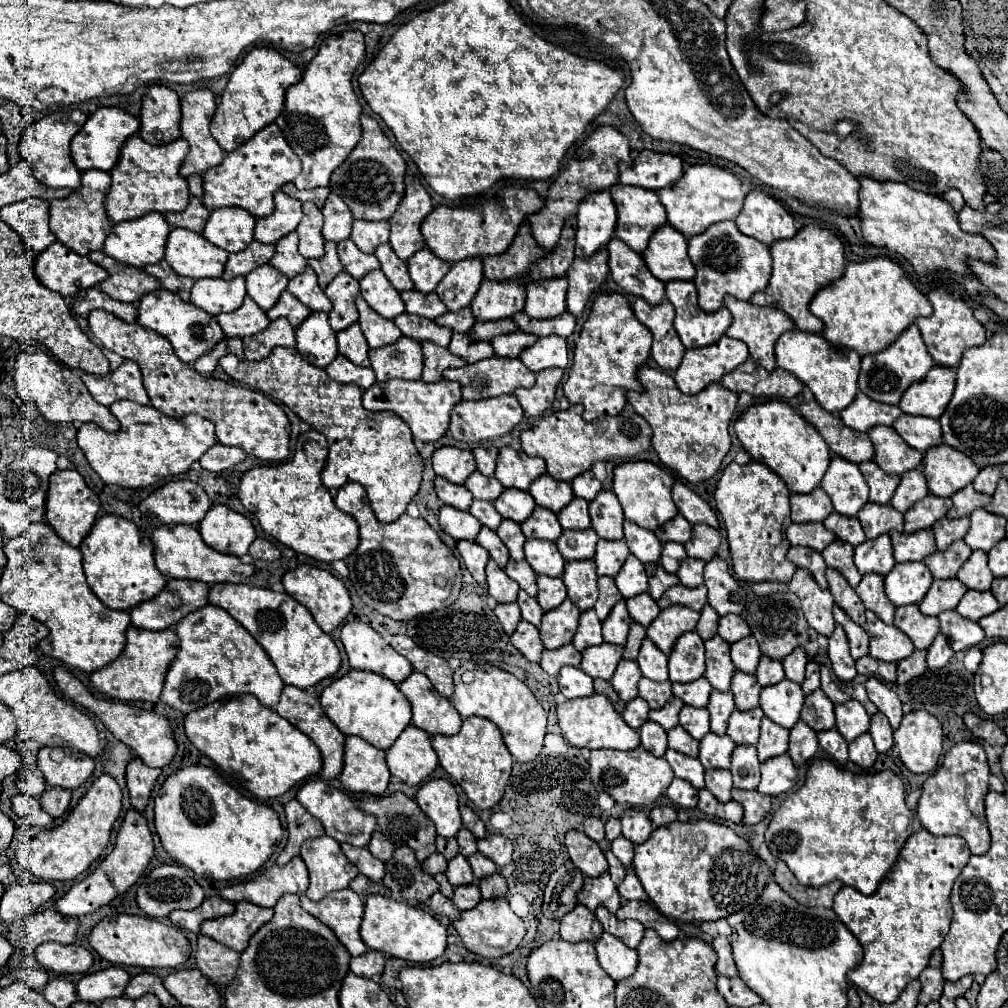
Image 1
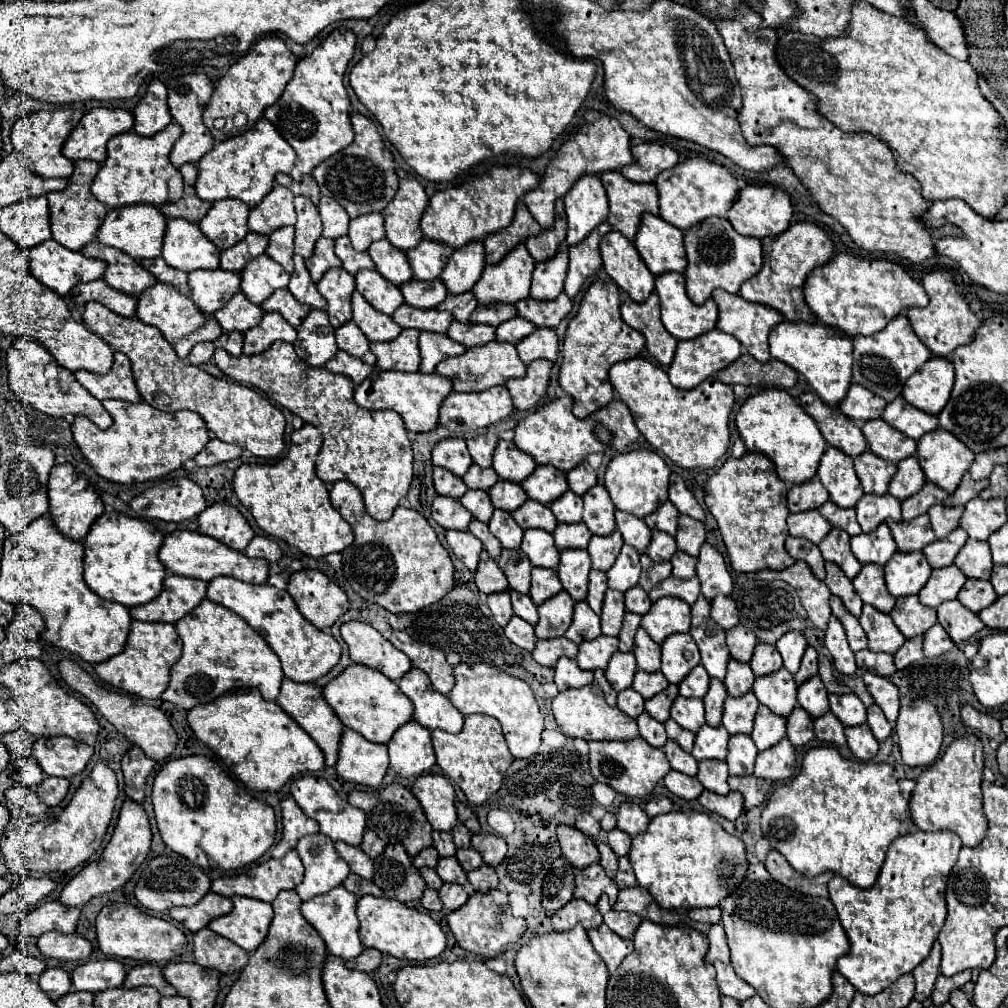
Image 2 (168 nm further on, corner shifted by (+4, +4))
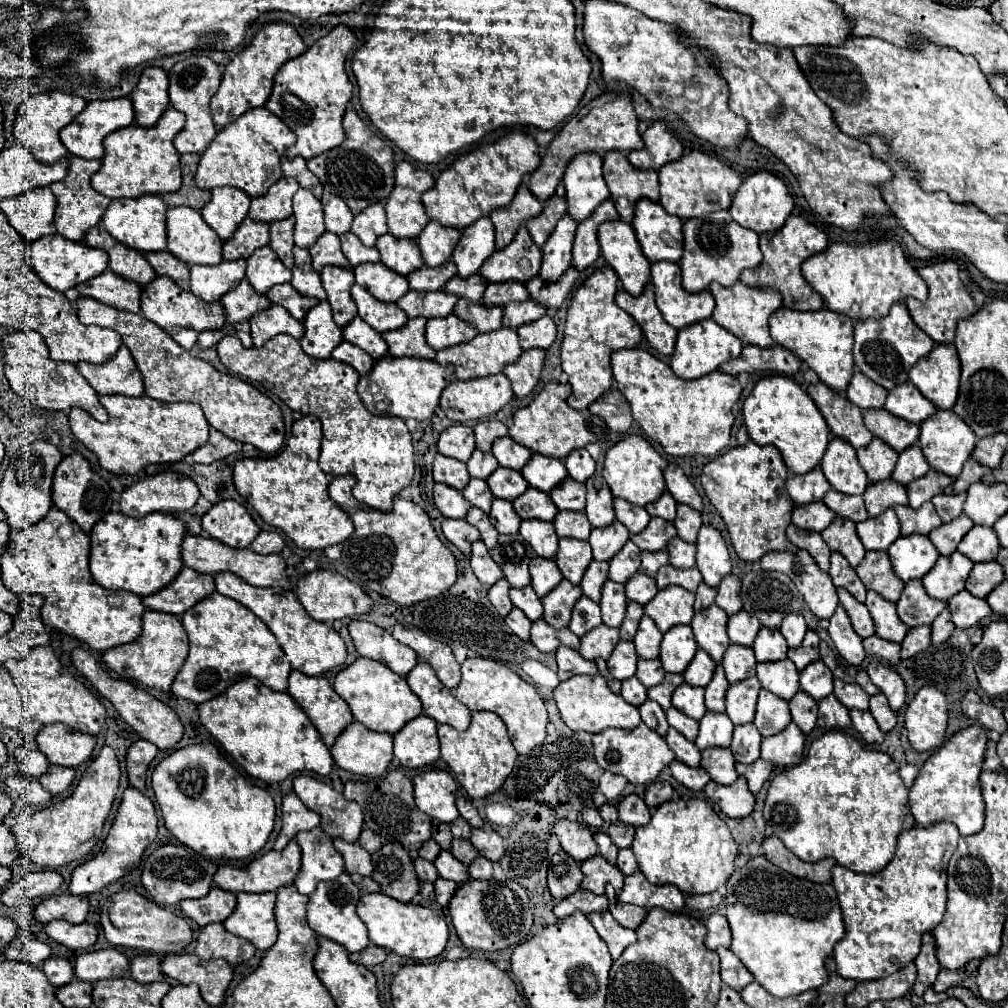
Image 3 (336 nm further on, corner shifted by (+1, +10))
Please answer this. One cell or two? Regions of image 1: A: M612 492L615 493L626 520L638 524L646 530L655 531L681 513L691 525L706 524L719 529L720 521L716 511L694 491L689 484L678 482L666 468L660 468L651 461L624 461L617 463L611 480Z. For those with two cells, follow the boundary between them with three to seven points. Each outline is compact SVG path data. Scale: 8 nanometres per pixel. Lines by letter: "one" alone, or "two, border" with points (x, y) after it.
A: two, border (675, 480), (671, 487), (671, 497), (678, 512)

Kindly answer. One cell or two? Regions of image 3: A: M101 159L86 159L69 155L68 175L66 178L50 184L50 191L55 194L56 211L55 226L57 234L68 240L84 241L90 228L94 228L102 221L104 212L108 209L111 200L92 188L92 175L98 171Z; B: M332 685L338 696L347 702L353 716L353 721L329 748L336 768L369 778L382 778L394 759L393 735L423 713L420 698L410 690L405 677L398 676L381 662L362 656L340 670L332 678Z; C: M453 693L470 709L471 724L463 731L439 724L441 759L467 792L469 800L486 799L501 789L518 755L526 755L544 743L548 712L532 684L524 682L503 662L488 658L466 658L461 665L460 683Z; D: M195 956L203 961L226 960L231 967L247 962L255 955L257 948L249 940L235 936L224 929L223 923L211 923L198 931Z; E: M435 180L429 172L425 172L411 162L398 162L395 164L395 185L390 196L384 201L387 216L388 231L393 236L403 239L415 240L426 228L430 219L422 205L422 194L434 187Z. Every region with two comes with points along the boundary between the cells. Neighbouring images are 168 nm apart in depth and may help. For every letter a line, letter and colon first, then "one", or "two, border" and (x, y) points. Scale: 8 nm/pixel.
A: one
B: two, border (353, 721), (359, 721), (370, 729), (385, 731), (392, 735)
C: two, border (471, 713), (478, 710), (493, 711), (502, 720), (506, 727), (507, 736), (519, 754)
D: one
E: one

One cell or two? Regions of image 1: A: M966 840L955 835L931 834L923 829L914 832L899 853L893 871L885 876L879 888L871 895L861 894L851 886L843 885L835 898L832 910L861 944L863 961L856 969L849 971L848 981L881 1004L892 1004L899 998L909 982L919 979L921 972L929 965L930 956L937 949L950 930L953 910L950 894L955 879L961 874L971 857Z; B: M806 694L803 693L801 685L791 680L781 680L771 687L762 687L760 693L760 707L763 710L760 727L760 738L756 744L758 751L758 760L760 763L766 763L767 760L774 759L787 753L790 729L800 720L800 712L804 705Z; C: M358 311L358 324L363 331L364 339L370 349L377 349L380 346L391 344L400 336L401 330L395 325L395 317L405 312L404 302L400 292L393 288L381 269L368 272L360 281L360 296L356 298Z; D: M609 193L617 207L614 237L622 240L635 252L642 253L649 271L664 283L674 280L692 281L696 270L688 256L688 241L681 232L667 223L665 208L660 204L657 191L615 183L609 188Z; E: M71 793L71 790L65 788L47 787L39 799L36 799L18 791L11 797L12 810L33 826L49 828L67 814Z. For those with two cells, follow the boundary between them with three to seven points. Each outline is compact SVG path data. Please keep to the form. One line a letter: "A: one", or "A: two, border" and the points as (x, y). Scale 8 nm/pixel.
A: one
B: two, border (764, 717), (766, 716), (789, 730)
C: two, border (360, 296), (380, 315), (393, 319)
D: two, border (667, 224), (665, 223), (649, 238), (642, 253)
E: two, border (39, 799), (40, 806), (56, 820)

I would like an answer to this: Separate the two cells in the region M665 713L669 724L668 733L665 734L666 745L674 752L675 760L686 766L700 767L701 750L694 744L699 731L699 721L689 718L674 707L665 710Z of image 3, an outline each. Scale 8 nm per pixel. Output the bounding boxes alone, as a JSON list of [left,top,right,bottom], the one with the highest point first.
[[665,707,699,742],[665,727,701,768]]

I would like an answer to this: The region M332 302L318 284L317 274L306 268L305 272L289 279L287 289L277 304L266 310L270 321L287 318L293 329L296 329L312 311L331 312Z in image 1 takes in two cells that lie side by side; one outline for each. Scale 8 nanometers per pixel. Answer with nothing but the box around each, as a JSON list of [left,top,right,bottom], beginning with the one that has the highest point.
[[286,267,332,312],[266,291,311,329]]

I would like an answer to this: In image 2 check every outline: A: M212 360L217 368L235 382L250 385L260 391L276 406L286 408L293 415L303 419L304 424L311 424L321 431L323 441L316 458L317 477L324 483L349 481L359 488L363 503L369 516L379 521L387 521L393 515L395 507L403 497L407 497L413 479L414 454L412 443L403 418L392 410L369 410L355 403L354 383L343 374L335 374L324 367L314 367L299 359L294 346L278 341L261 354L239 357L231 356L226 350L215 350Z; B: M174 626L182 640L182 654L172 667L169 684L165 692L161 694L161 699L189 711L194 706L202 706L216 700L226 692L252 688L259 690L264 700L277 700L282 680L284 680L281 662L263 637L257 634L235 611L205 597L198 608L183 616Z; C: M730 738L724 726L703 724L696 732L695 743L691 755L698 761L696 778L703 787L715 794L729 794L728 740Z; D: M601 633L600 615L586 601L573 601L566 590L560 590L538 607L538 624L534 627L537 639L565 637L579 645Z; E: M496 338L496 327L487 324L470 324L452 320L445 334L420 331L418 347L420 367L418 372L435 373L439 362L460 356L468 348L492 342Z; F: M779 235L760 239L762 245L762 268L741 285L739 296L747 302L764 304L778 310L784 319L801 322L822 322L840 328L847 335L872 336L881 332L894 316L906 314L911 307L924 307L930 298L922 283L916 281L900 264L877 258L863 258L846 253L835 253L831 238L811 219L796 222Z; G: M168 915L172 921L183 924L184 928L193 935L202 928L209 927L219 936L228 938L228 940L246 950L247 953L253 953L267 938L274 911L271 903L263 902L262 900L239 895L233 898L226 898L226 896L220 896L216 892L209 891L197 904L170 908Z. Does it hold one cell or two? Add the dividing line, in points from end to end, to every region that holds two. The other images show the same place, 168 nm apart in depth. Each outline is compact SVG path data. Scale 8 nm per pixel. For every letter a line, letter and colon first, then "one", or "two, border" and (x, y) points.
A: one
B: one
C: two, border (698, 761), (708, 758), (725, 761)
D: two, border (576, 602), (573, 607), (571, 622), (564, 632), (564, 636)
E: two, border (446, 332), (453, 340), (460, 342), (467, 349)
F: two, border (834, 254), (825, 263), (815, 267), (806, 276), (802, 288), (804, 301), (818, 320)
G: two, border (233, 898), (233, 905), (230, 910), (213, 919), (208, 926)

